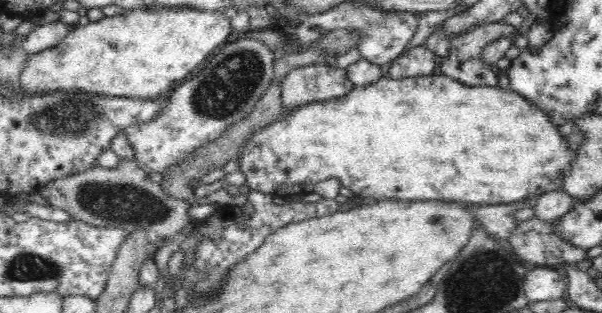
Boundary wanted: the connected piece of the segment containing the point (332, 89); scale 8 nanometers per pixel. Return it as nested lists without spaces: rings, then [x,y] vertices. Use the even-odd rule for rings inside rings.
[[[319,62],[291,70],[281,87],[282,113],[288,114],[295,106],[349,94],[355,85],[349,81],[346,69]]]

